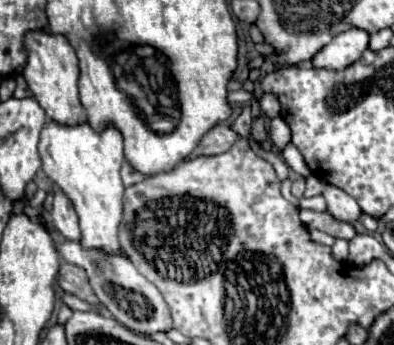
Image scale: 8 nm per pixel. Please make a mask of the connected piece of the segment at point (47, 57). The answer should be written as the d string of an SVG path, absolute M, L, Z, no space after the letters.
M29 31L25 35L25 45L29 49L27 65L23 71L23 77L27 79L27 85L37 99L37 103L43 107L47 117L51 121L57 121L59 125L81 125L87 121L85 109L79 101L79 65L77 55L73 47L67 43L61 35L51 35L47 31Z

